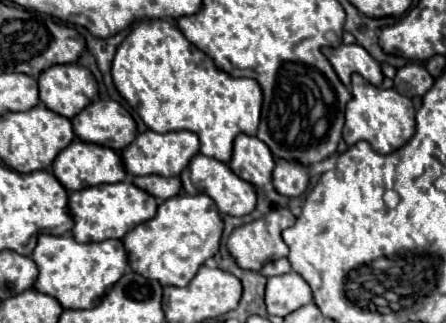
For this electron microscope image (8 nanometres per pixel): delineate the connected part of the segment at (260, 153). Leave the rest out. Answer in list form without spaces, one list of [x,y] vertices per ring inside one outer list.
[[[239,135],[233,145],[233,157],[229,167],[235,175],[251,183],[253,187],[263,187],[271,183],[275,159],[263,141],[259,141],[257,137]]]

